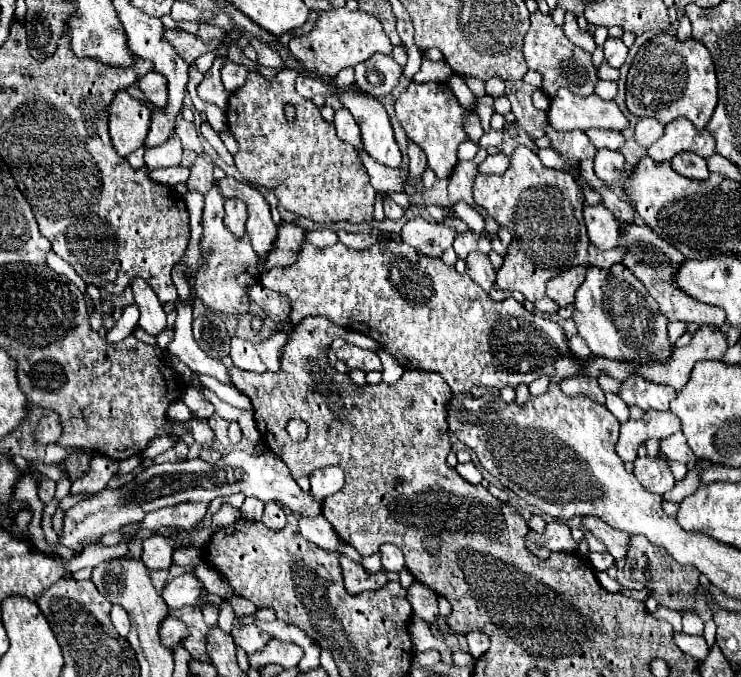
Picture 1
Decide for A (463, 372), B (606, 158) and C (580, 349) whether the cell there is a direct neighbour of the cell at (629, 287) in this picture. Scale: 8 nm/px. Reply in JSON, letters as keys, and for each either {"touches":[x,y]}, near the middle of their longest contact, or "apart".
{"A":{"touches":[632,361]},"B":"apart","C":{"touches":[586,343]}}

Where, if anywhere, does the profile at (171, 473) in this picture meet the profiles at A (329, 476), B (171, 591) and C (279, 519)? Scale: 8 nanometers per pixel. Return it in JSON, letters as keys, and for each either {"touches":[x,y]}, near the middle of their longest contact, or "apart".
{"A":{"touches":[313,497]},"B":"apart","C":{"touches":[275,501]}}

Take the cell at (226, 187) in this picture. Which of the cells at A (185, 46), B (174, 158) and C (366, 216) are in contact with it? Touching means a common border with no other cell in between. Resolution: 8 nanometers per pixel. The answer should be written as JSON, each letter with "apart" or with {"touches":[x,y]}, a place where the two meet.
{"A":"apart","B":"apart","C":{"touches":[253,185]}}

